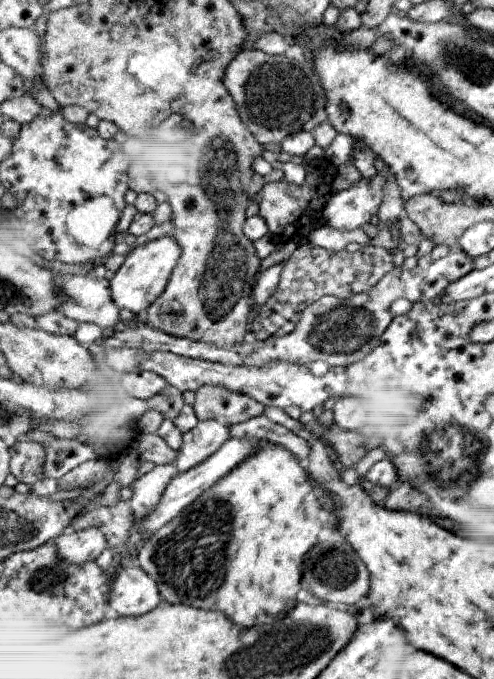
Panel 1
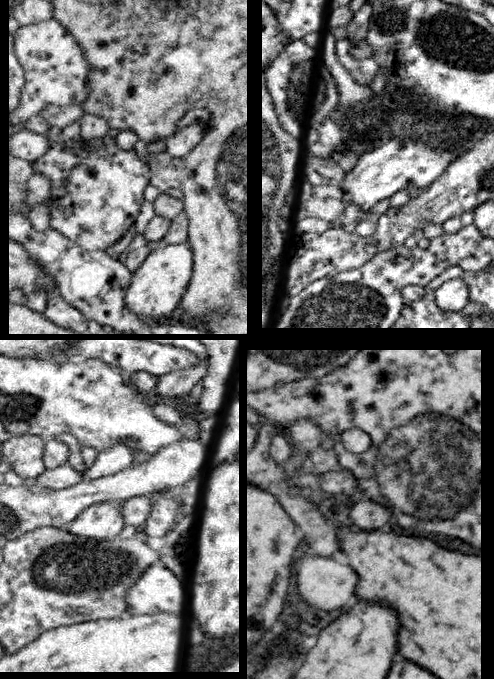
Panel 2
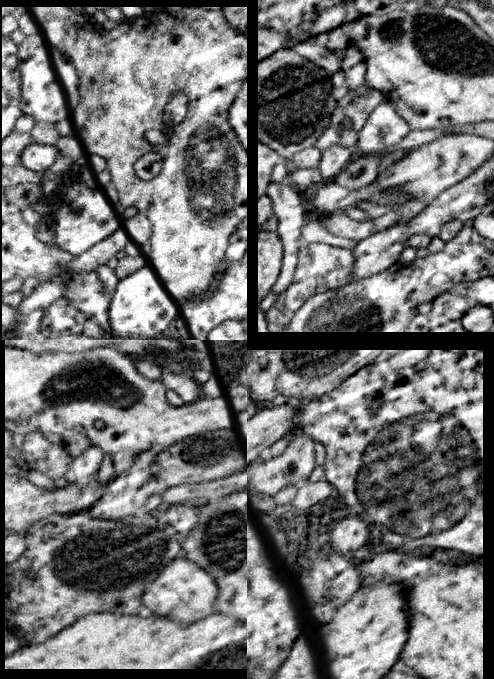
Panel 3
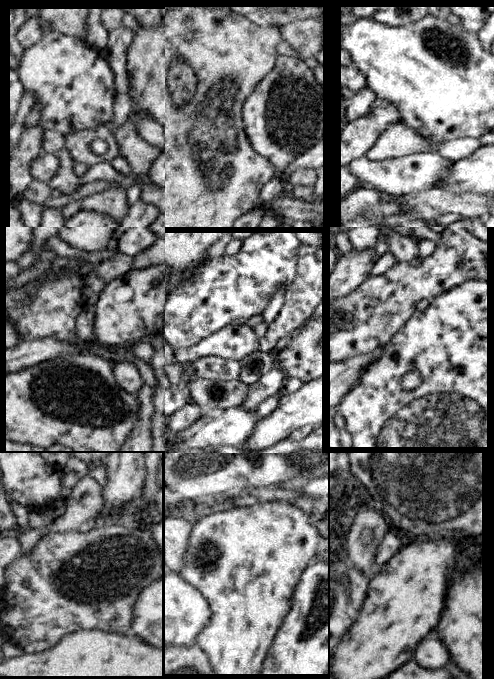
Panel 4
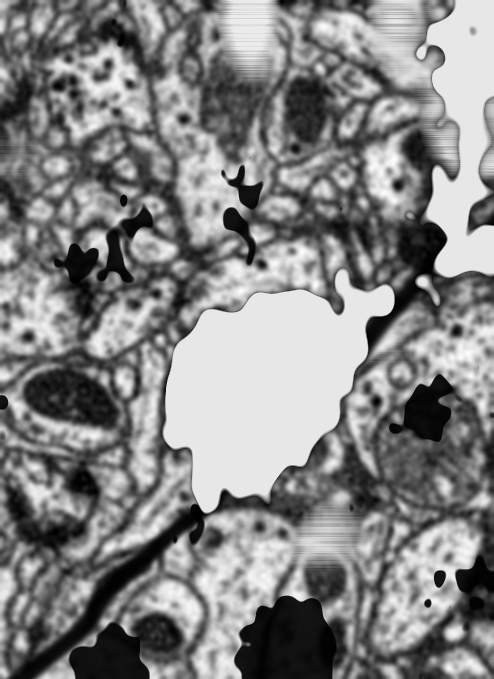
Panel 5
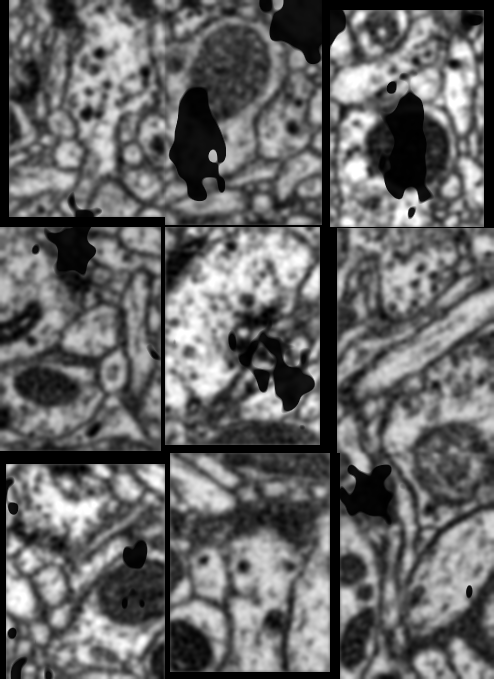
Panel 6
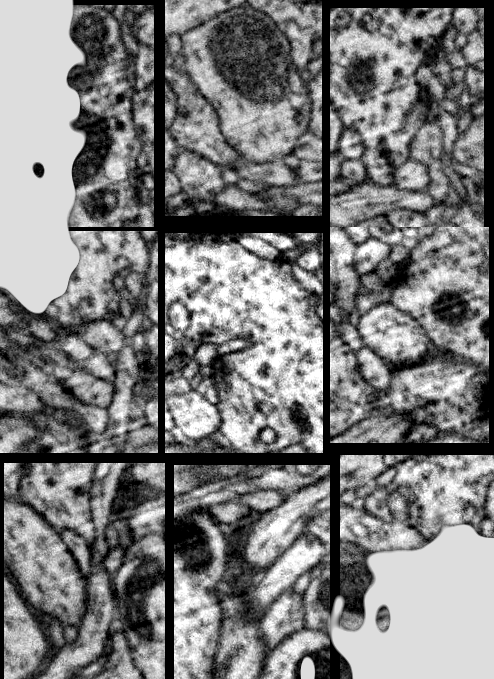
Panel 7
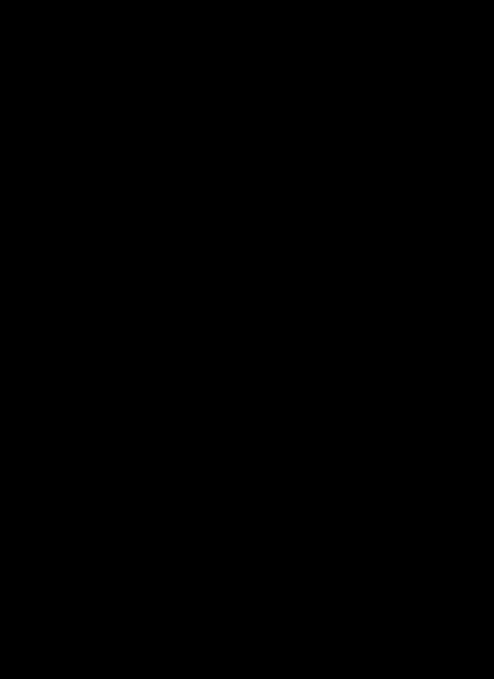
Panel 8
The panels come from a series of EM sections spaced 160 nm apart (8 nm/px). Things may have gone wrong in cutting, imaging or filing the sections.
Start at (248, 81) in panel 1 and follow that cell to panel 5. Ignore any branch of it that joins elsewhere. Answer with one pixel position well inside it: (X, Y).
(301, 118)

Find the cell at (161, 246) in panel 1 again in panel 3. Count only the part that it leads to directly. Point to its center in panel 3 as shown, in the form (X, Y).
(145, 305)

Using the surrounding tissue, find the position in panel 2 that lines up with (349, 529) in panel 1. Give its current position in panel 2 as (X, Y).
(322, 537)

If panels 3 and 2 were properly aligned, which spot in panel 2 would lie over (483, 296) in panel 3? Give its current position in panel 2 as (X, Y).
(486, 288)

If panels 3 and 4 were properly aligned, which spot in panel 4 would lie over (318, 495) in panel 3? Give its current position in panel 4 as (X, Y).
(338, 477)

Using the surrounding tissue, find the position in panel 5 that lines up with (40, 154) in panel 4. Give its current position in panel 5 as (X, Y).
(35, 150)

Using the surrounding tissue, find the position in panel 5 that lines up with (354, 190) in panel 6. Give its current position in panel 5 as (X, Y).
(379, 194)

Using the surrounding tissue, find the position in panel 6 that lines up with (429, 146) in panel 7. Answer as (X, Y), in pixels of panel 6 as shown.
(63, 129)

